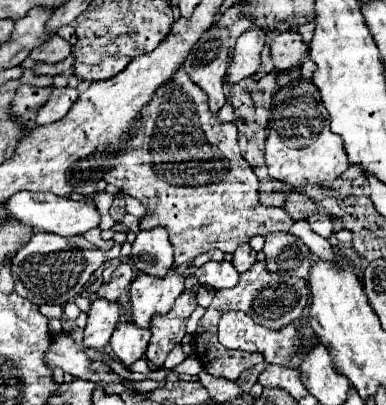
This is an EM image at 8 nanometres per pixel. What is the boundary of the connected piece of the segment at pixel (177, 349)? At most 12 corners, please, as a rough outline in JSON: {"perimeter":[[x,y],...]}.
{"perimeter":[[175,345],[163,367],[175,369],[183,359],[181,345]]}

